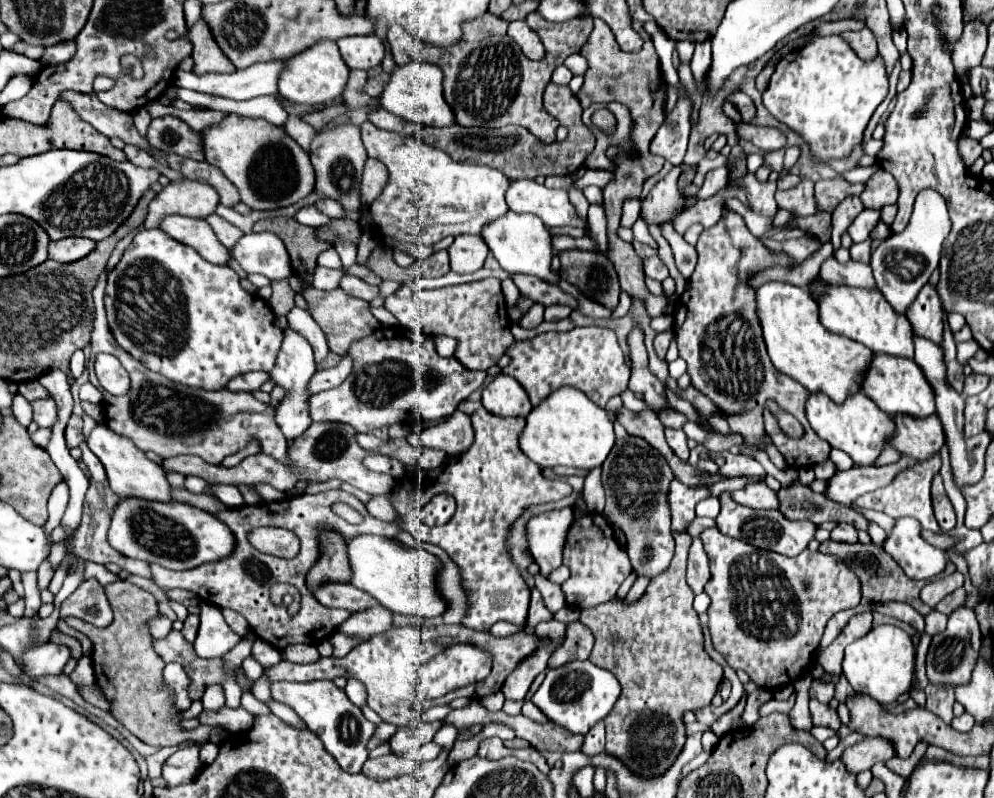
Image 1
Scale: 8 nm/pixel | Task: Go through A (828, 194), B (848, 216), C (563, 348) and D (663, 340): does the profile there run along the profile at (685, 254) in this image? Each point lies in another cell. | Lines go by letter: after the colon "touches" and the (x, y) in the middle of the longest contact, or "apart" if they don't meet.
A: apart
B: apart
C: apart
D: apart

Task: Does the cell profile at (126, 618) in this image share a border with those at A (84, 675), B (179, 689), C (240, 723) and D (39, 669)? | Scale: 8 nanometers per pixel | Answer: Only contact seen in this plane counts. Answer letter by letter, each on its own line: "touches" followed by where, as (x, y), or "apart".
A: touches (92, 669)
B: touches (168, 689)
C: touches (216, 726)
D: apart

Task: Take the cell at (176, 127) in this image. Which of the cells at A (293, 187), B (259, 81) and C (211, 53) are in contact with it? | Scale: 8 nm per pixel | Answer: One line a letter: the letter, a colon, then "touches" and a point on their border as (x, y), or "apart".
A: touches (202, 146)
B: apart
C: apart

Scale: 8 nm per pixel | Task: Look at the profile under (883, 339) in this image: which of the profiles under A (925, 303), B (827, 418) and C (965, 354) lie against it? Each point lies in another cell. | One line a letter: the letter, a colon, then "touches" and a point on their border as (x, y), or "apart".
A: touches (910, 323)
B: apart
C: apart

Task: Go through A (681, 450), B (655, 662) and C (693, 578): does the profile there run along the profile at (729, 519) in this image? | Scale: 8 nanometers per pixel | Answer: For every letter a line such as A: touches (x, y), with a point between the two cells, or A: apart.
A: apart
B: apart
C: apart

